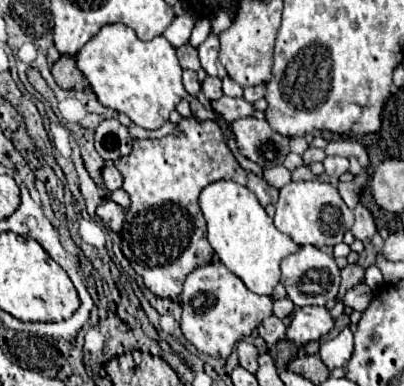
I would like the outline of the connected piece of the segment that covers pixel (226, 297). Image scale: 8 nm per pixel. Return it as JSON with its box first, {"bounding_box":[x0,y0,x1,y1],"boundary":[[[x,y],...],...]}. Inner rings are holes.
{"bounding_box":[181,259,273,357],"boundary":[[[213,259],[211,263],[197,267],[187,275],[181,293],[181,307],[181,331],[185,339],[197,351],[211,357],[229,357],[235,343],[251,335],[251,331],[273,313],[271,297],[251,293],[243,281],[239,281],[239,277],[235,277],[219,259]]]}

